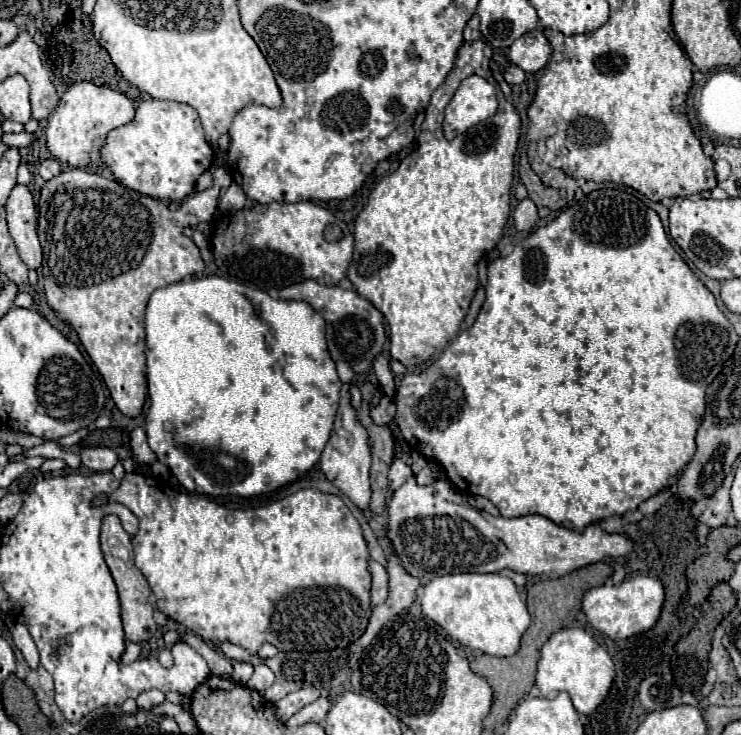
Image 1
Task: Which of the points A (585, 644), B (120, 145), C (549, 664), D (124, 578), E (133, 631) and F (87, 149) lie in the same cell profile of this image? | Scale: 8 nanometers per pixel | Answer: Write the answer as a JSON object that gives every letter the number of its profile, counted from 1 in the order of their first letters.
{"A":1,"B":2,"C":1,"D":3,"E":3,"F":4}

